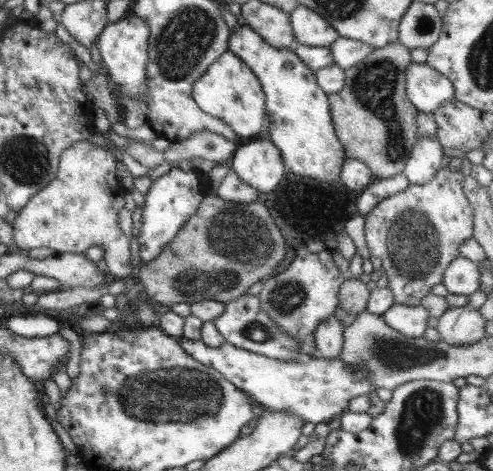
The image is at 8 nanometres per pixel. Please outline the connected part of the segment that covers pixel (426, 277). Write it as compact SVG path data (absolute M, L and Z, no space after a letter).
M445 164L435 174L435 177L426 184L409 184L402 192L397 192L396 194L381 200L365 217L366 225L364 226L364 232L368 250L370 250L371 256L376 256L376 258L382 260L382 270L388 279L387 287L393 292L396 303L408 306L420 305L420 300L431 292L432 286L442 282L444 271L448 268L448 265L452 260L461 256L459 251L460 246L462 246L469 238L473 238L473 208L463 191L464 175L465 171L452 171L450 167Z

